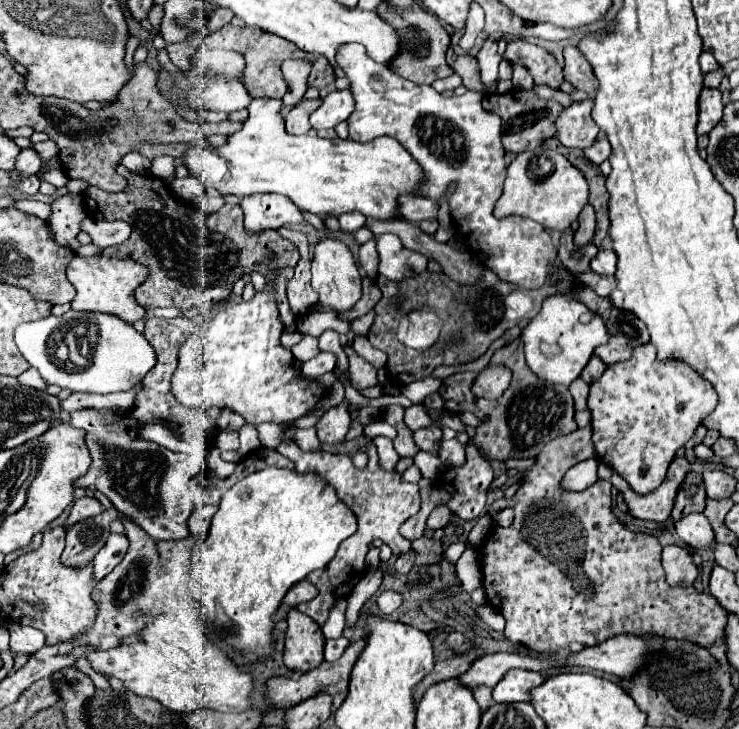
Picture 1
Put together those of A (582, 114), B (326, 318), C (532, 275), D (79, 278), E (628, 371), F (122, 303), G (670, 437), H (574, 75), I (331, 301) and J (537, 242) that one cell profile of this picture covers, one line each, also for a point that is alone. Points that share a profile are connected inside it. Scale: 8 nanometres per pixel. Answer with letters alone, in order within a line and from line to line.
A
B
C J
D F
E G
H
I

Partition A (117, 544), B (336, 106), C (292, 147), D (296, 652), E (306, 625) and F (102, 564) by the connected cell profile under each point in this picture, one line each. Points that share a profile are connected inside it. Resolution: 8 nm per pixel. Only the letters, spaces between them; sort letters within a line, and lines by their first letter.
A F
B
C
D E

